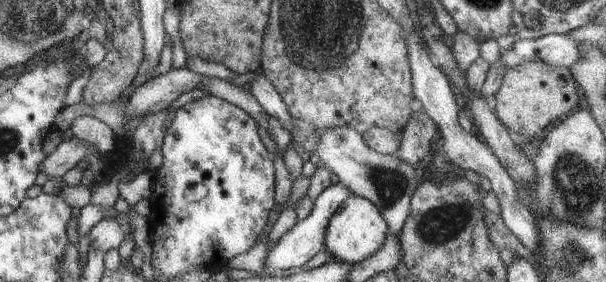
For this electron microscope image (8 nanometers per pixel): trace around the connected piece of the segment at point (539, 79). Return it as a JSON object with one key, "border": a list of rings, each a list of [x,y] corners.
{"border":[[[523,61],[506,70],[500,87],[491,99],[491,105],[502,126],[520,136],[531,138],[576,106],[577,89],[568,69],[539,61]]]}

